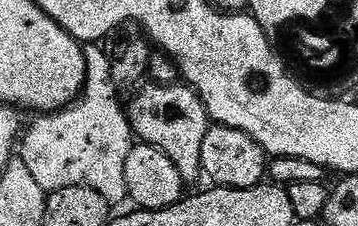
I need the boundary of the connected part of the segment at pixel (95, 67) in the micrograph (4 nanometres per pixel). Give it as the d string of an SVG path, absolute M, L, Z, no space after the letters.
M85 43L83 45L83 50L85 52L85 84L82 86L82 92L79 98L71 102L65 109L59 111L53 111L52 113L46 112L39 115L31 125L27 125L23 136L21 137L18 146L18 157L24 160L29 169L31 175L33 175L35 181L37 181L40 188L42 188L46 193L52 191L59 191L60 188L70 188L70 187L88 187L92 188L93 191L99 192L100 196L103 196L107 203L111 206L117 206L117 204L125 203L127 201L127 185L125 183L124 167L125 161L128 158L128 152L134 145L134 133L130 126L129 115L127 109L125 108L124 102L121 102L120 91L116 88L115 80L112 79L111 62L109 58L109 53L99 44L99 43Z

